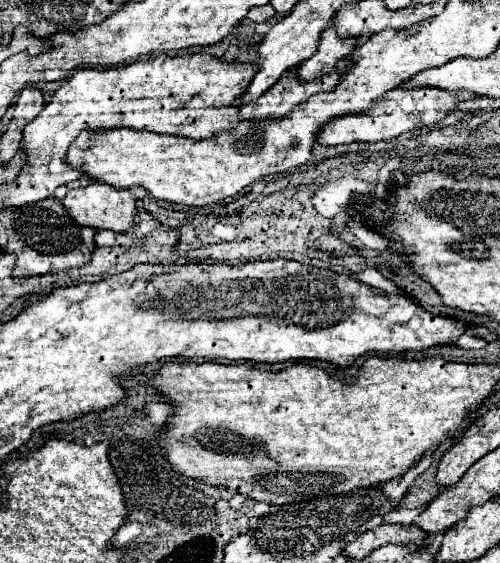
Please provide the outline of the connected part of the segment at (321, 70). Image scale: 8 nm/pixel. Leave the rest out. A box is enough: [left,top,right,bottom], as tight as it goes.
[296,26,354,82]

